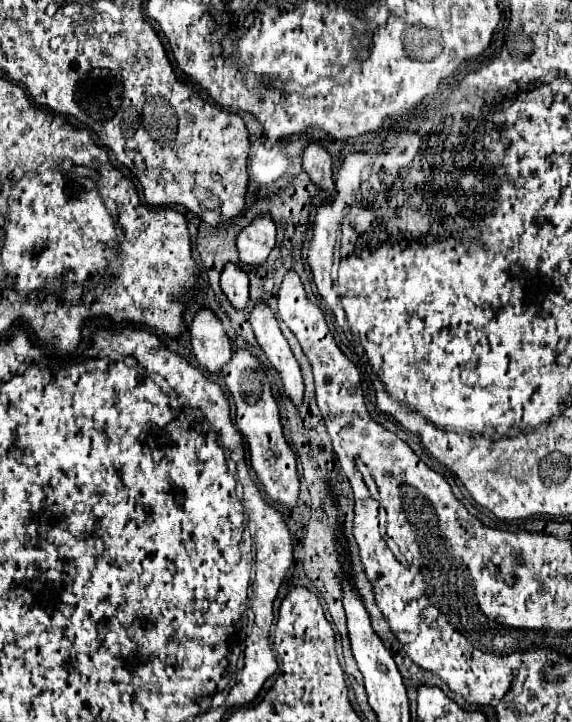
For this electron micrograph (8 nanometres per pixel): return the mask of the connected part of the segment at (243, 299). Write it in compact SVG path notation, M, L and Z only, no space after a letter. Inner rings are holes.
M227 263L223 273L221 273L221 289L225 293L225 297L229 299L229 303L243 311L247 309L249 303L249 279L243 273L243 269L235 263Z

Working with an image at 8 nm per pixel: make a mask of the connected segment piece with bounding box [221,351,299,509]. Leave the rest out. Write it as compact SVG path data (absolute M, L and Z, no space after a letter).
M235 351L231 361L221 371L227 389L233 395L237 407L237 427L245 435L249 445L251 467L263 485L269 499L285 503L287 509L295 507L299 497L299 477L295 469L295 455L283 437L283 427L279 421L279 407L271 393L271 383L265 375L261 363L249 351Z

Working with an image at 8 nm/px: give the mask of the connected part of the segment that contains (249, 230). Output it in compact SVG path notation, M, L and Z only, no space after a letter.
M269 217L255 219L237 237L239 261L247 267L261 267L275 247L275 223Z

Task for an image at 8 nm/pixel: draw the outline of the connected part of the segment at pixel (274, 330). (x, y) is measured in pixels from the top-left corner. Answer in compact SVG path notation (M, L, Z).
M257 305L251 311L249 321L253 325L259 347L263 349L263 353L267 355L271 365L279 371L289 401L295 405L295 409L301 409L303 391L305 391L301 369L299 369L299 363L295 361L291 349L289 349L289 343L281 335L281 329L277 325L273 311L267 305Z

